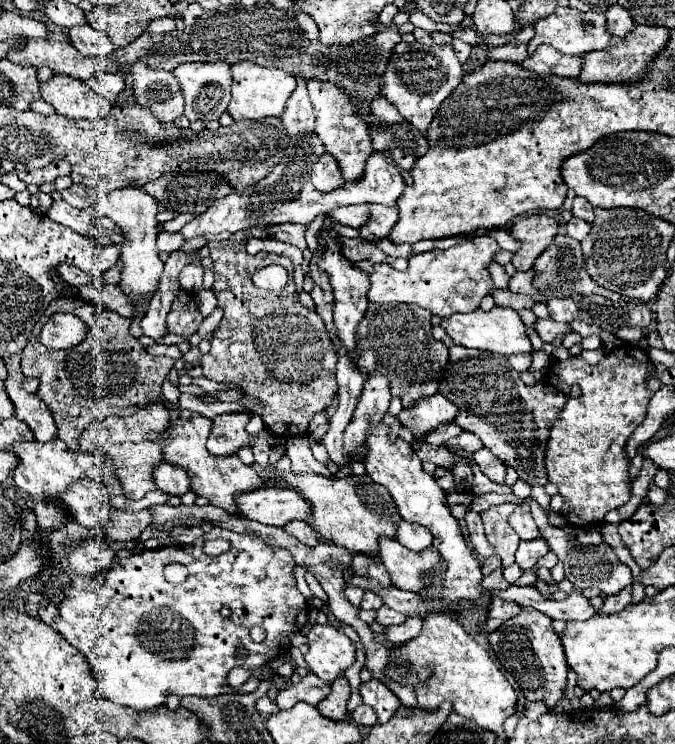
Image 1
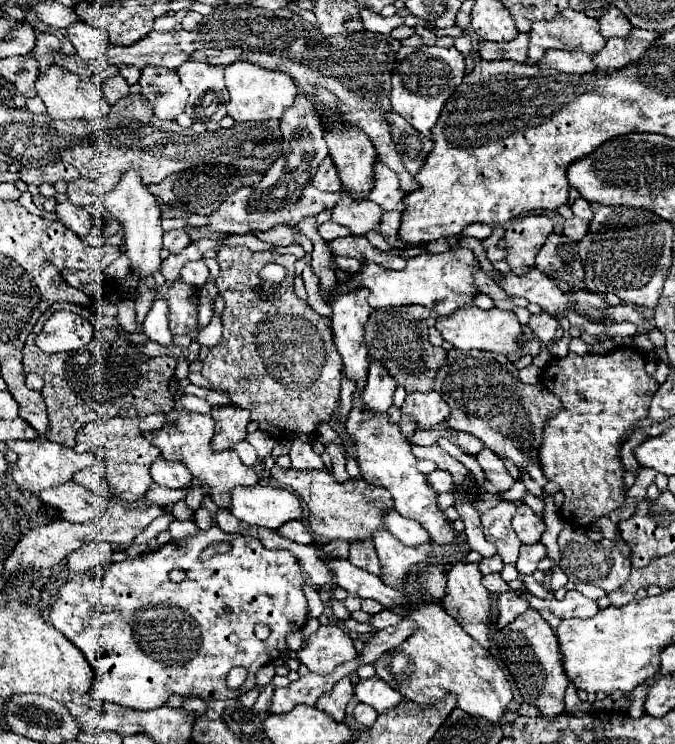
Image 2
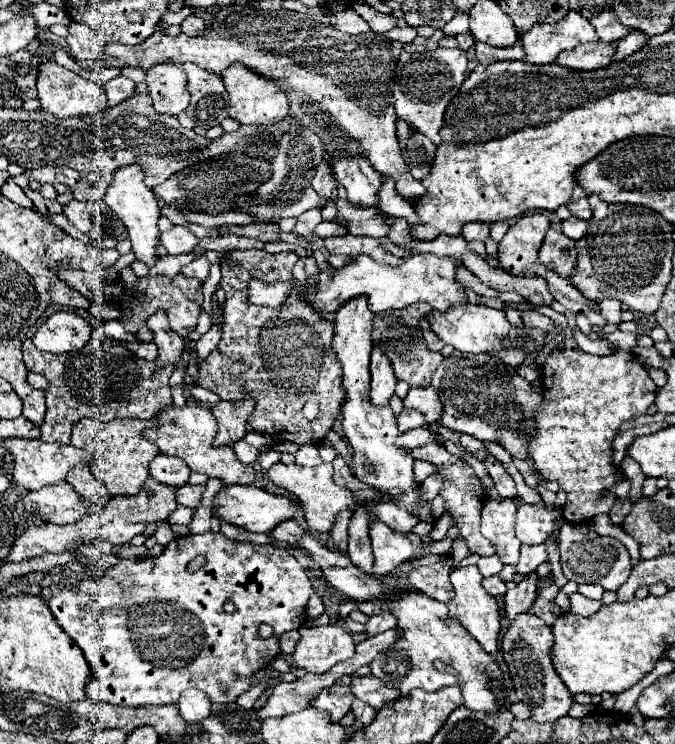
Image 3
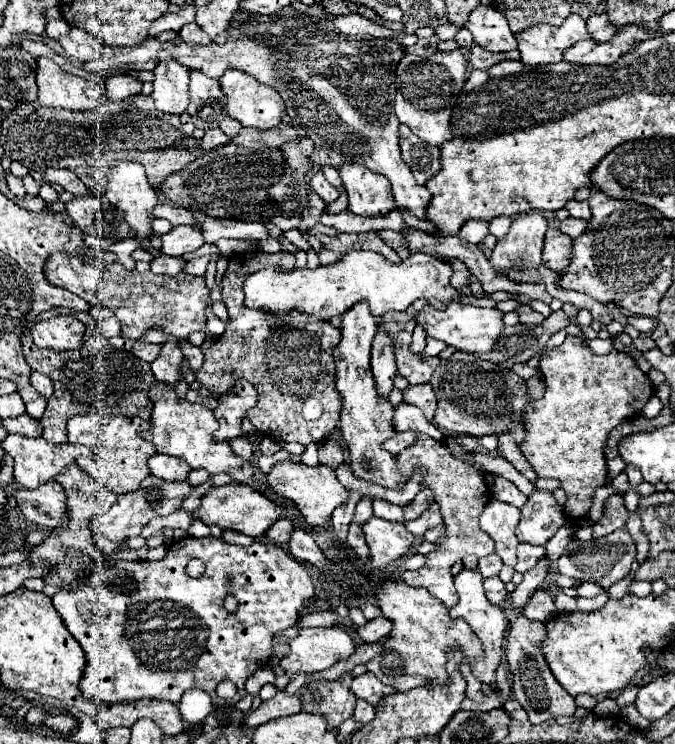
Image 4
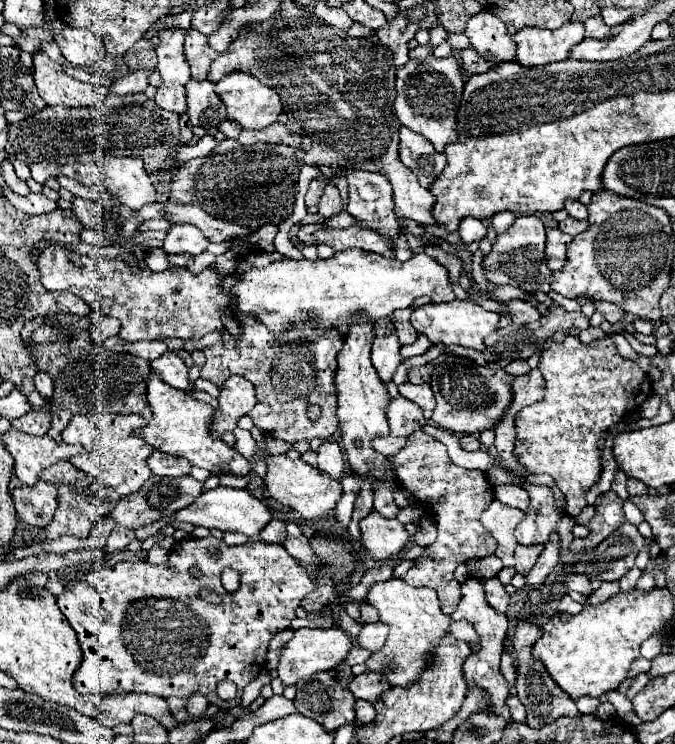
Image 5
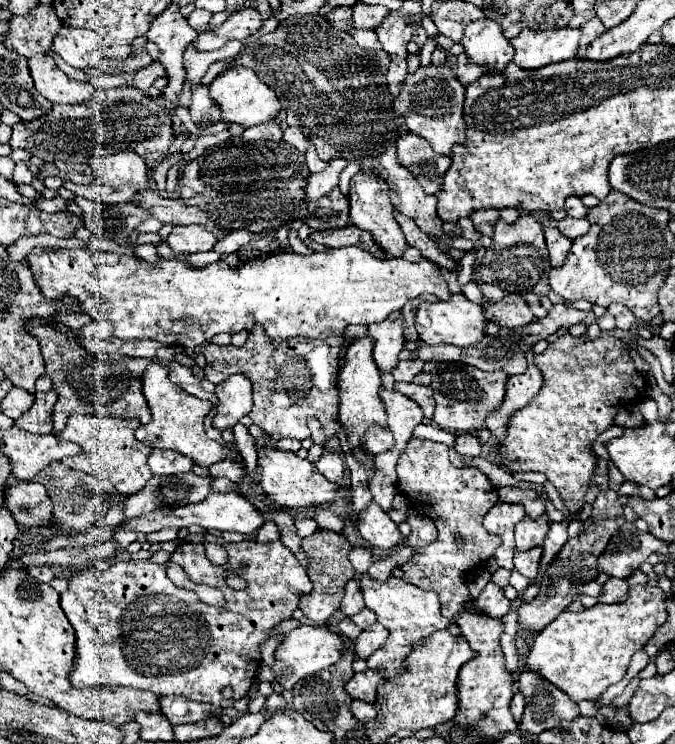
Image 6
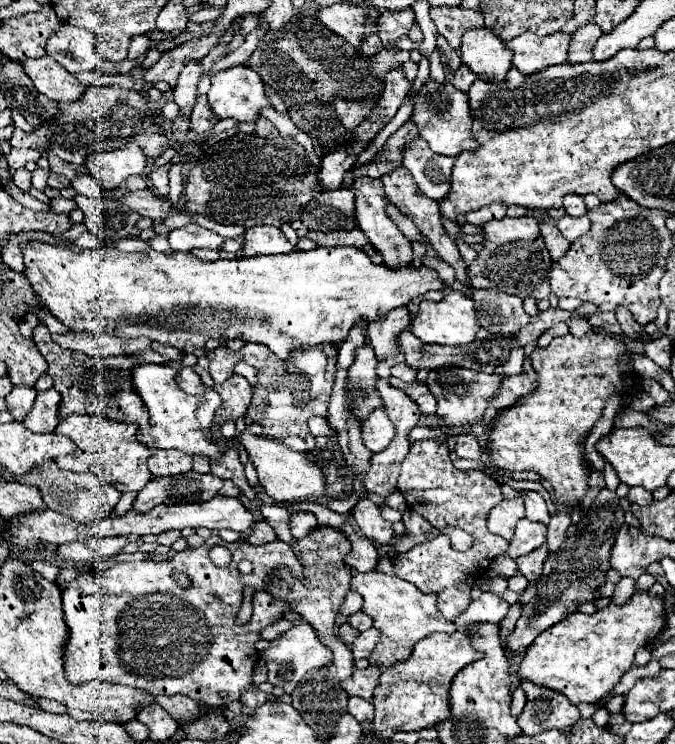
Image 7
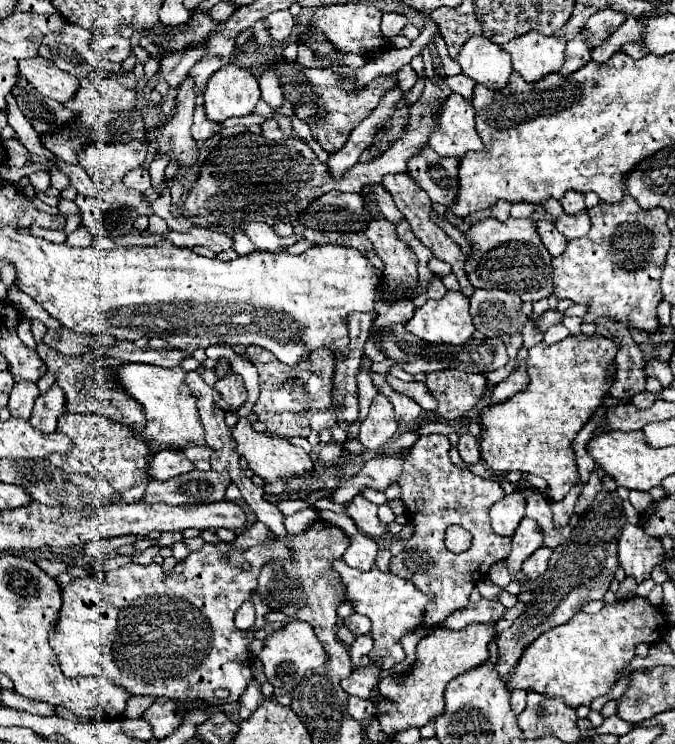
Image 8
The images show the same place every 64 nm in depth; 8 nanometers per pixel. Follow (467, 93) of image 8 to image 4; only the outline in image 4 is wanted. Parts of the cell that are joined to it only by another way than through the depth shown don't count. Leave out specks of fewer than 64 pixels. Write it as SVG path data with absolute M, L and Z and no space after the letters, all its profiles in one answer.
M474 44L474 46L470 48L470 58L468 58L468 62L472 64L472 68L486 70L486 68L490 68L490 66L494 66L494 64L498 64L500 60L506 60L506 58L510 58L510 60L520 60L520 54L518 54L516 50L504 52L504 54L494 54L494 52L488 52L488 50L484 50L484 48L480 48L480 46Z

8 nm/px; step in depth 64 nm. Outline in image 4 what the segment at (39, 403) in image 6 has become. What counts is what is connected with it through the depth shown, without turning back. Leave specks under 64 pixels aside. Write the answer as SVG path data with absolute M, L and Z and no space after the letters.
M22 414L18 418L8 418L2 420L2 426L6 428L6 432L16 432L16 434L24 434L24 436L42 436L42 424L40 420L34 420L28 414Z

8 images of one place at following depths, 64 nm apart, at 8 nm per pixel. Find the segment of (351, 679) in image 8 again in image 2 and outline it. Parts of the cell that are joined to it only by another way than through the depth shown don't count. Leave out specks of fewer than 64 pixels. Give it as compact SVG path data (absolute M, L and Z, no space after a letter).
M360 678L354 684L354 696L364 702L370 704L378 714L382 714L388 708L394 708L400 704L402 694L394 688L390 688L384 680L380 678Z

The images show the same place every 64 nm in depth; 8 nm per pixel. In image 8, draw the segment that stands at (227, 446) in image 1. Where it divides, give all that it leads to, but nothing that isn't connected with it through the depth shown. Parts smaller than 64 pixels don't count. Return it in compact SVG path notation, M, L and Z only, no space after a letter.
M228 372L224 378L220 378L214 384L214 390L220 394L220 402L218 406L226 412L226 410L238 410L244 402L246 402L246 386L242 376Z

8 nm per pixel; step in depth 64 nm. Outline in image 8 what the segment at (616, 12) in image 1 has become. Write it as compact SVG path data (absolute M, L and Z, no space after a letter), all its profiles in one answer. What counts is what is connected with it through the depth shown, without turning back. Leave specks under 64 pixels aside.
M578 34L574 40L570 40L566 44L566 52L564 52L564 64L562 64L562 70L560 74L562 76L570 76L574 74L578 68L586 66L592 58L590 58L592 50L586 46L584 42L584 34Z

